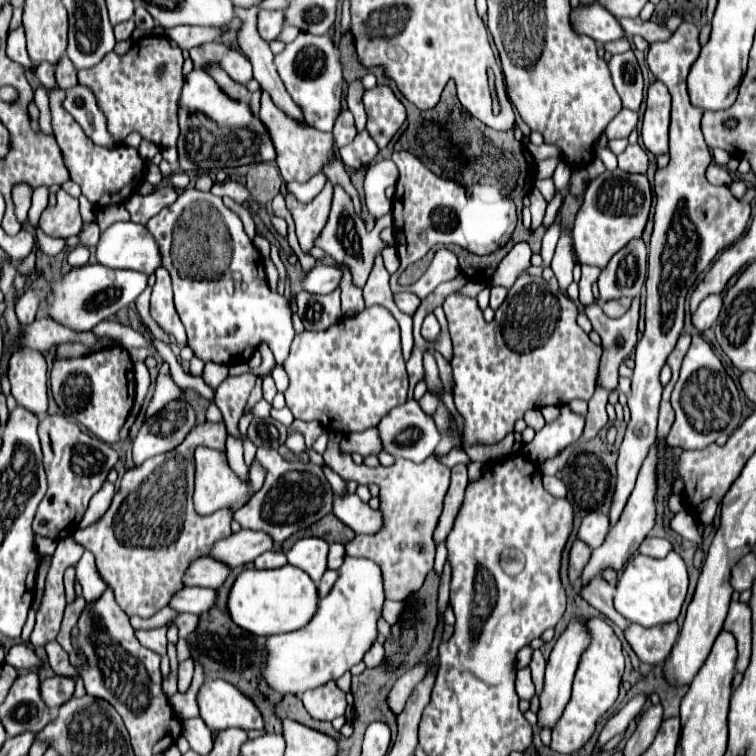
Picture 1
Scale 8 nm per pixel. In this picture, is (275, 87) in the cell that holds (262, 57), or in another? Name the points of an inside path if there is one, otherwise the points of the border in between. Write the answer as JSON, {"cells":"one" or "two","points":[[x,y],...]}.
{"cells":"one","points":[[263,72]]}

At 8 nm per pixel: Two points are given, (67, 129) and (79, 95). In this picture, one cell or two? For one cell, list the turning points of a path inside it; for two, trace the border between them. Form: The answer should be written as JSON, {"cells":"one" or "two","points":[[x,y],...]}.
{"cells":"two","points":[[63,102],[64,109],[70,113],[73,120],[76,120],[76,123],[84,130],[90,141],[107,148],[114,148],[119,144]]}

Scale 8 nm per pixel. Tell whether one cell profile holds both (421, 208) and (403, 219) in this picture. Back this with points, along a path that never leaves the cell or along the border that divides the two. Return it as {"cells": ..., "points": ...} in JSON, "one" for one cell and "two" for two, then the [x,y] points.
{"cells":"one","points":[[413,215]]}

